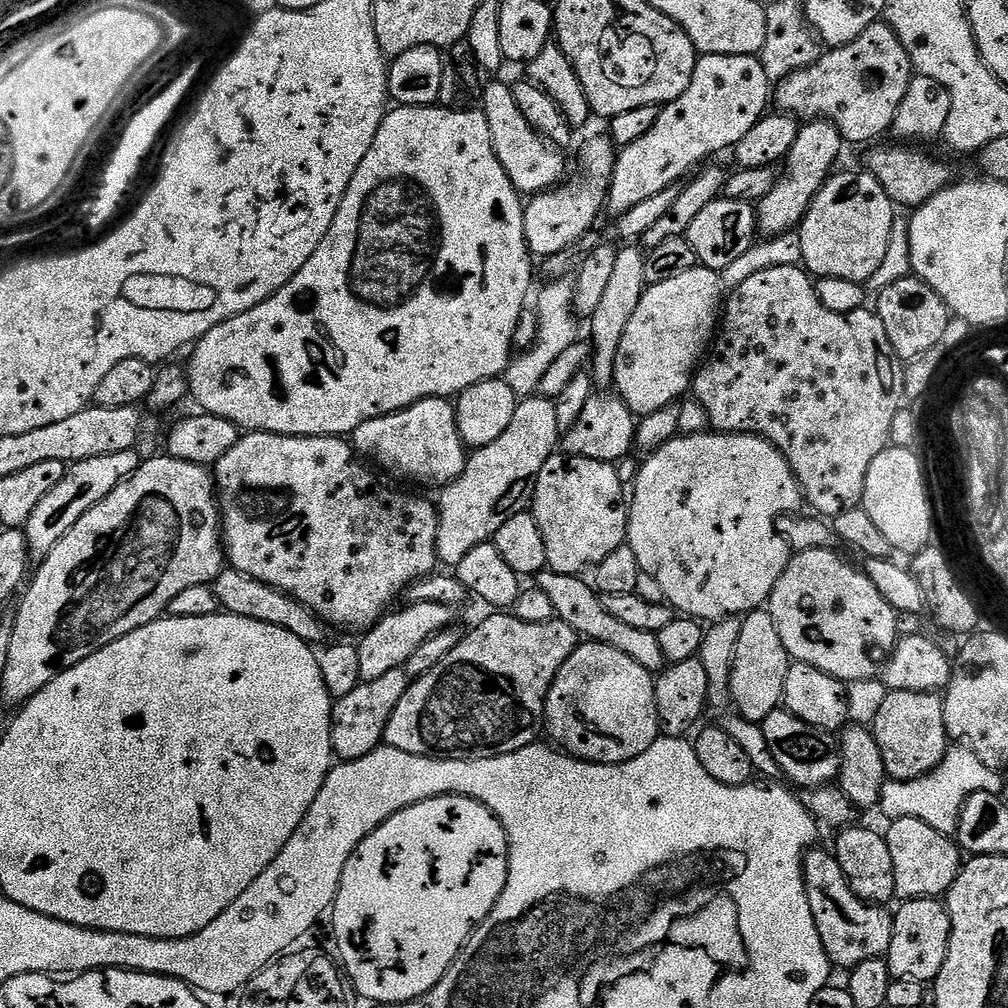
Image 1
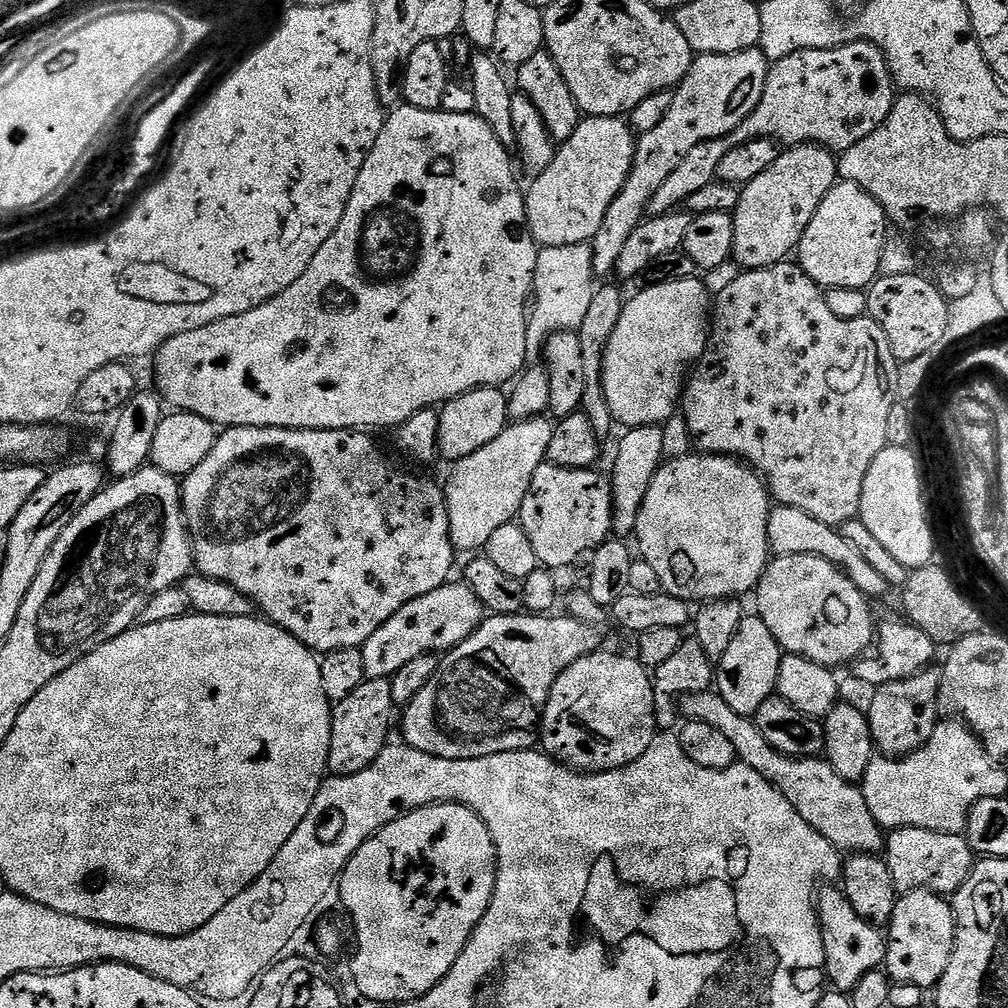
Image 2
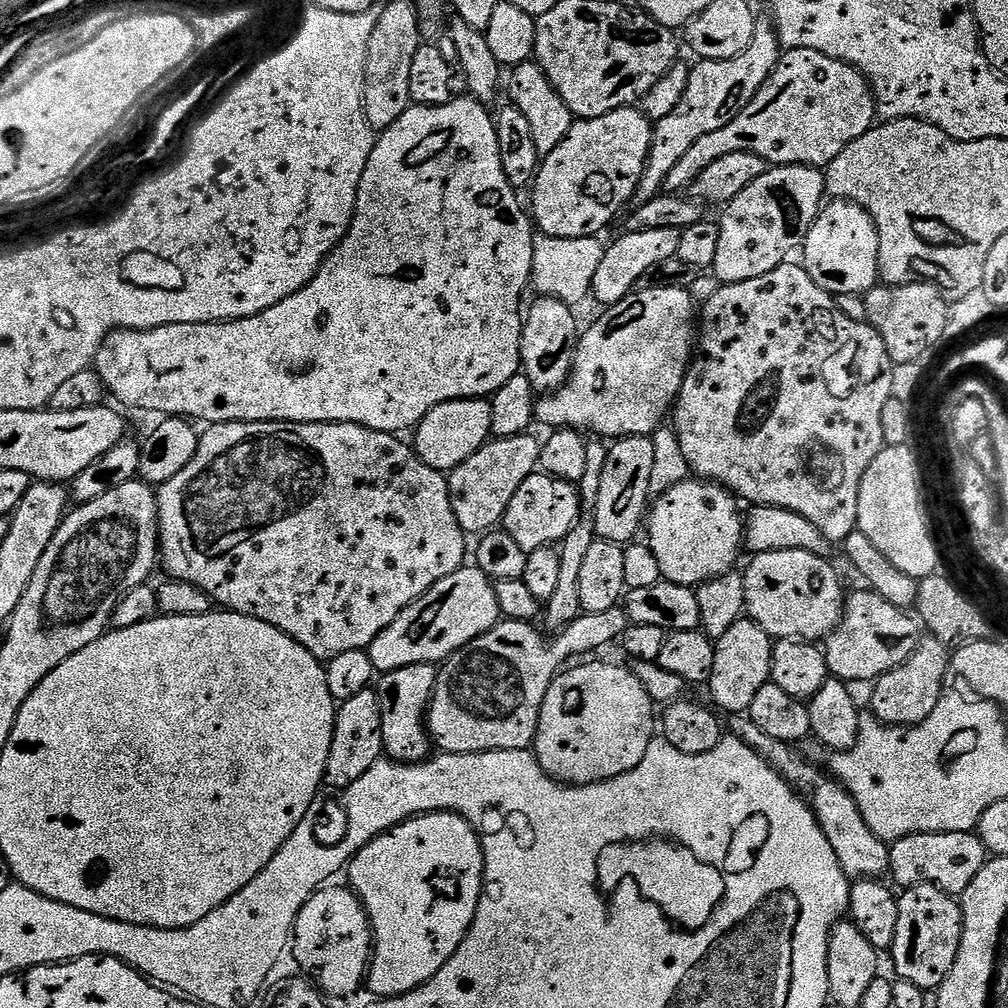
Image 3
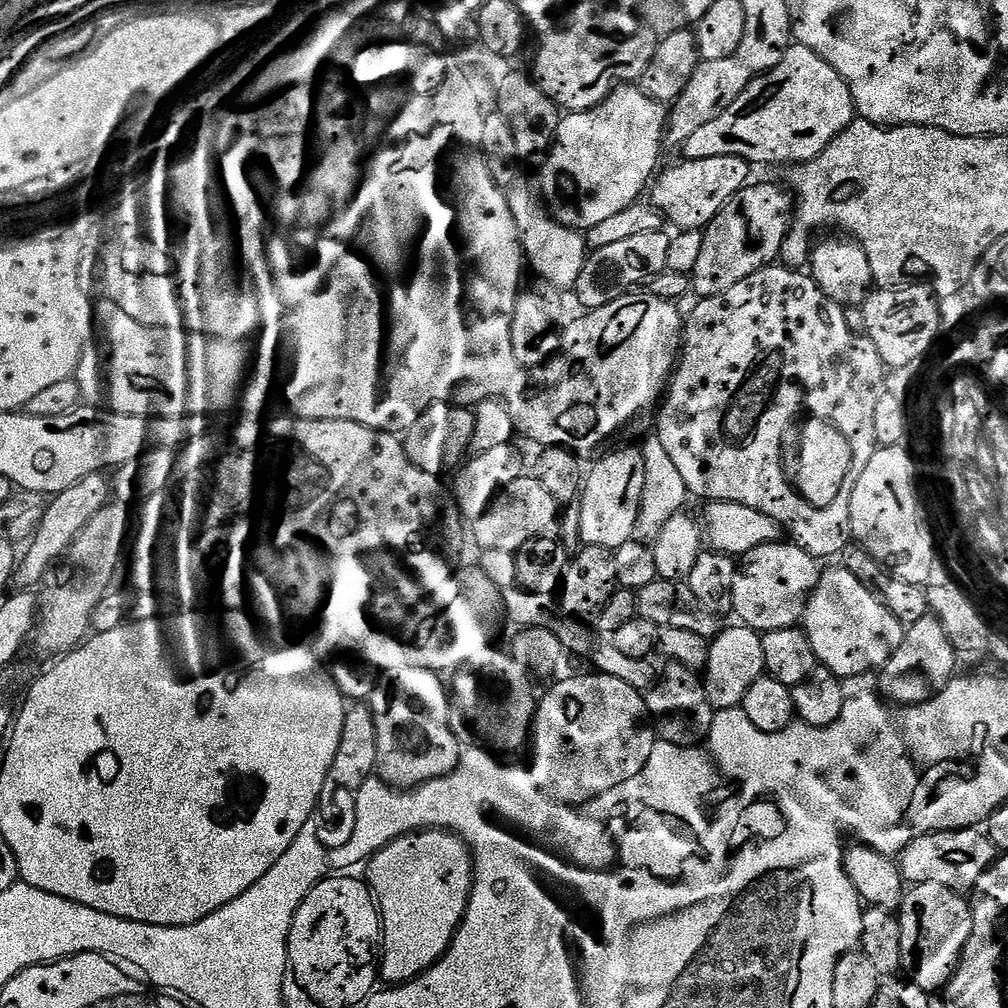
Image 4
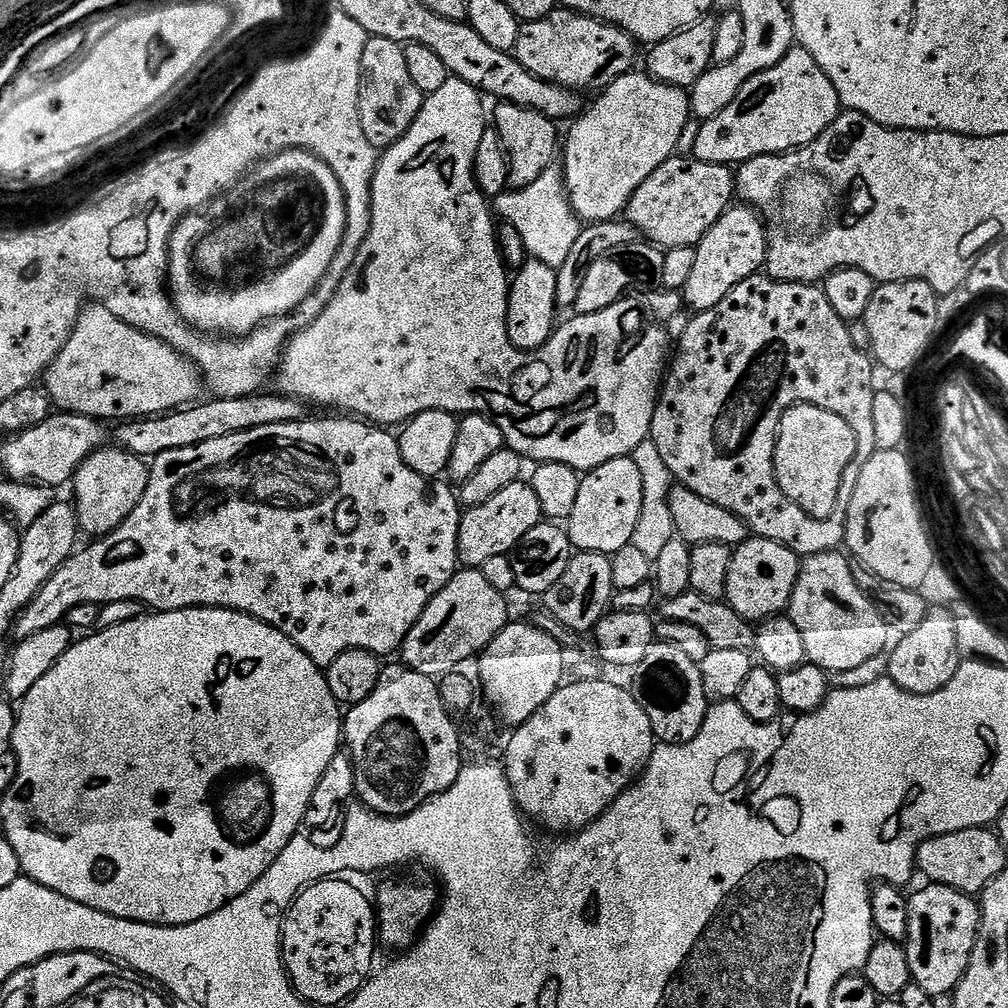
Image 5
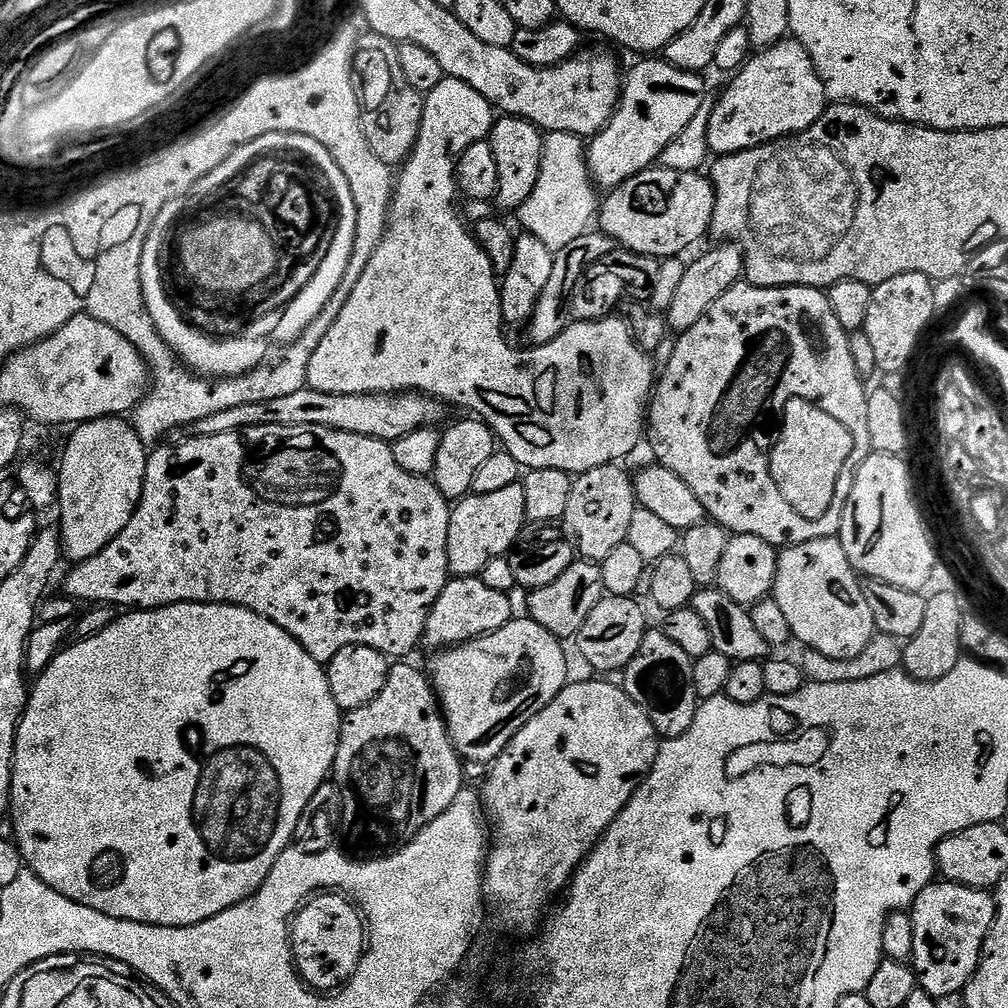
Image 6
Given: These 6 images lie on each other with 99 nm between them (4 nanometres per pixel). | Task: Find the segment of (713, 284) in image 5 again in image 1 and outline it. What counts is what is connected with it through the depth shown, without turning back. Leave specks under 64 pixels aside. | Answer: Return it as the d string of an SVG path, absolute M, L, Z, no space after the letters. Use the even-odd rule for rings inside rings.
M810 120L801 127L798 142L794 142L786 157L788 169L777 179L774 190L758 202L756 223L765 237L783 236L799 229L812 199L819 194L820 187L827 182L829 176L833 175L843 148L846 148L846 141L830 120Z

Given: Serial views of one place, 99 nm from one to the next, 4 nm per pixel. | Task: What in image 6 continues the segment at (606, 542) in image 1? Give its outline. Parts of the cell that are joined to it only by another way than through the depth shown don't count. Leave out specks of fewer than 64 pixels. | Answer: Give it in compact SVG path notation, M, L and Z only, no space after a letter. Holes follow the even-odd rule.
M523 483L506 486L503 490L497 490L495 494L482 494L481 496L469 494L465 496L452 508L450 534L448 535L449 573L456 578L461 576L479 577L490 561L499 556L508 556L517 547L516 539L519 538L520 531L523 530L527 520L526 494Z

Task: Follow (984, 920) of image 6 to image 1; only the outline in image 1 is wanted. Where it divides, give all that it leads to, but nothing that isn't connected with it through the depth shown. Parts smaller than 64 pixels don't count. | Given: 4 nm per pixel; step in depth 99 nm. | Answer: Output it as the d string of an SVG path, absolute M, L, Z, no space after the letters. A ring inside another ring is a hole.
M921 898L905 900L899 906L892 917L892 937L886 957L888 969L893 980L917 980L927 985L935 981L942 962L946 962L952 933L948 905L940 898Z

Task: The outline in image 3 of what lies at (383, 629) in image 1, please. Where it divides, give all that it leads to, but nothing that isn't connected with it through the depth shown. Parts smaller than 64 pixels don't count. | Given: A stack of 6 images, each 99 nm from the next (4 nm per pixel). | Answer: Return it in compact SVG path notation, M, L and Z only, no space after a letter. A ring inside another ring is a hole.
M475 566L459 568L454 574L442 578L430 591L422 594L374 642L366 651L377 673L393 672L415 664L434 664L453 656L458 649L474 642L500 623L500 607L493 581Z

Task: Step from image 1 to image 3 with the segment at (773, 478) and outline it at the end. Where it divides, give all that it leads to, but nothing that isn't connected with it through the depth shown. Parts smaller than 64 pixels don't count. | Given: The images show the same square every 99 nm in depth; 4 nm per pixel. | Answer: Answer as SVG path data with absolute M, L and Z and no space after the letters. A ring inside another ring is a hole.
M699 478L675 484L659 497L646 516L646 543L658 558L661 577L675 584L699 586L733 571L744 543L745 517L739 506L727 488Z

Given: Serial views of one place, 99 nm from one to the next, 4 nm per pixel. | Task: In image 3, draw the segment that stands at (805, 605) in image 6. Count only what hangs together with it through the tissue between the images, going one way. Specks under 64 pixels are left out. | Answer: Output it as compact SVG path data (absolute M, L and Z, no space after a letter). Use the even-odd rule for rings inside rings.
M863 591L856 592L853 596L851 593L845 599L840 625L827 636L823 645L829 673L845 682L876 681L882 674L906 662L922 636L917 621L905 609L890 606L890 602L886 602L886 598L882 598L877 592Z

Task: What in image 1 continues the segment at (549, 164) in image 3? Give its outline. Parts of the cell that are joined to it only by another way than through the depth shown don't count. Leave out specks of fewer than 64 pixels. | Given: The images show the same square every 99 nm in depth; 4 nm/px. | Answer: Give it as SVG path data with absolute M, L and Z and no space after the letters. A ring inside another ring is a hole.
M611 139L590 141L580 156L580 181L577 184L565 183L533 195L525 203L524 233L533 257L547 258L568 252L571 244L579 245L593 231L600 211L603 213L606 208L608 185L612 182L612 171L616 169L617 155Z

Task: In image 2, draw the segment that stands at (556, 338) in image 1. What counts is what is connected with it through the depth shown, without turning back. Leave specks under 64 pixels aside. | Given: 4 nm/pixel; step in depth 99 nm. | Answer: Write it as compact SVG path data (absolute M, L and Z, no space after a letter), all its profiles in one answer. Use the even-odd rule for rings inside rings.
M537 270L532 275L532 292L536 313L531 313L524 333L524 350L527 359L539 361L544 351L544 342L549 340L555 332L571 332L579 330L586 316L587 308L591 304L594 293L592 286L594 276L591 271L585 272L544 272Z

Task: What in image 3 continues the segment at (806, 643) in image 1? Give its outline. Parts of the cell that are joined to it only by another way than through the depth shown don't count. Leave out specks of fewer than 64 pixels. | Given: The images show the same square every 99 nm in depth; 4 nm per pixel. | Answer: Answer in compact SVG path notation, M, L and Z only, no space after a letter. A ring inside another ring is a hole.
M774 550L755 553L751 559L748 568L743 569L746 586L744 607L750 619L762 626L768 636L776 640L820 642L840 625L846 592L840 589L840 580L836 577L835 570L827 564L829 561L825 557L815 556L806 550Z

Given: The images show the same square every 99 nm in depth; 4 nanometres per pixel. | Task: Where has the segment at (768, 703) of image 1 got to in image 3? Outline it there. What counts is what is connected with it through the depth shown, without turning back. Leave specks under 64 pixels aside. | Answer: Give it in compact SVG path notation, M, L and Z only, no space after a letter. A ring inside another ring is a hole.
M742 618L722 634L722 638L715 641L714 670L710 674L706 685L707 691L712 691L711 703L721 713L747 713L750 702L758 695L758 690L766 686L772 679L772 646L774 640L750 618Z

